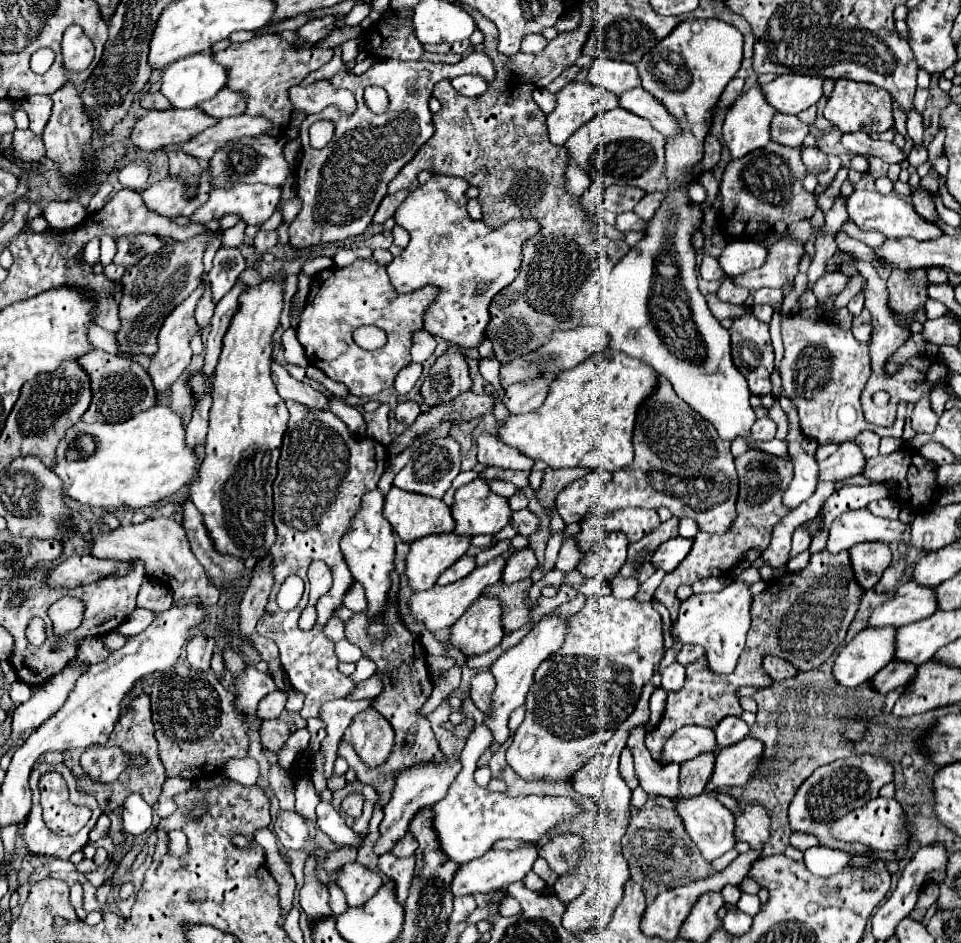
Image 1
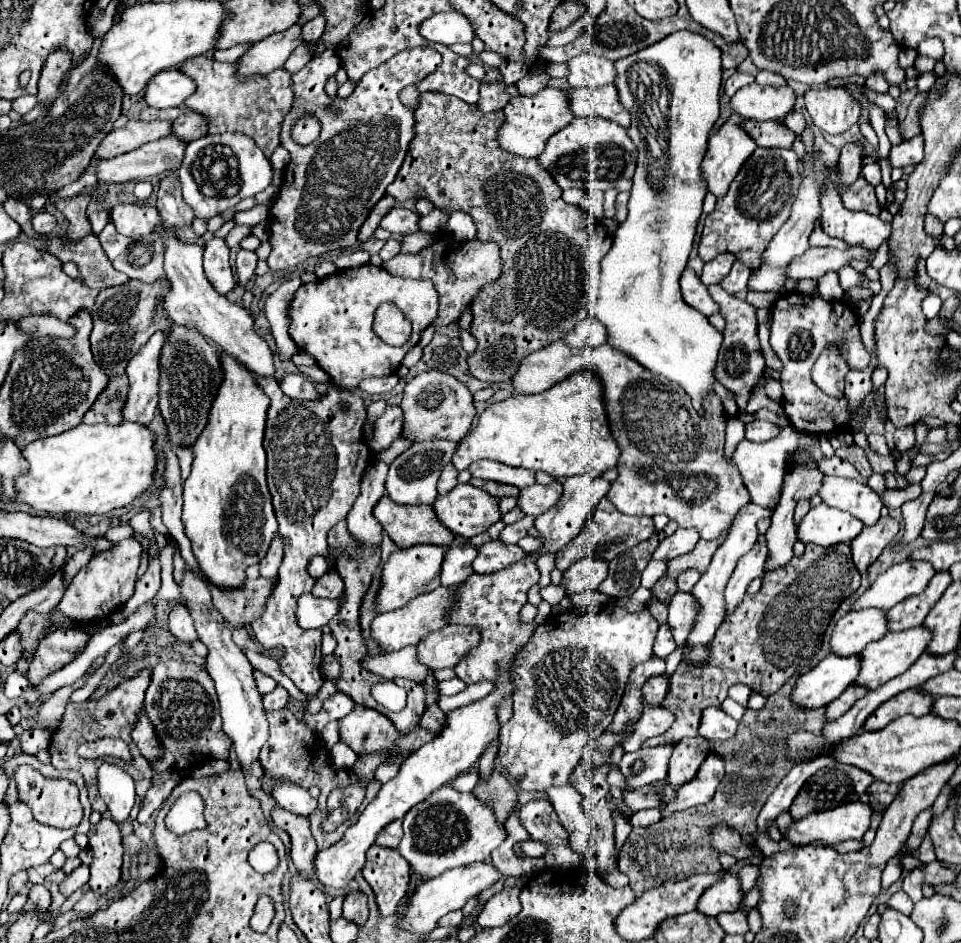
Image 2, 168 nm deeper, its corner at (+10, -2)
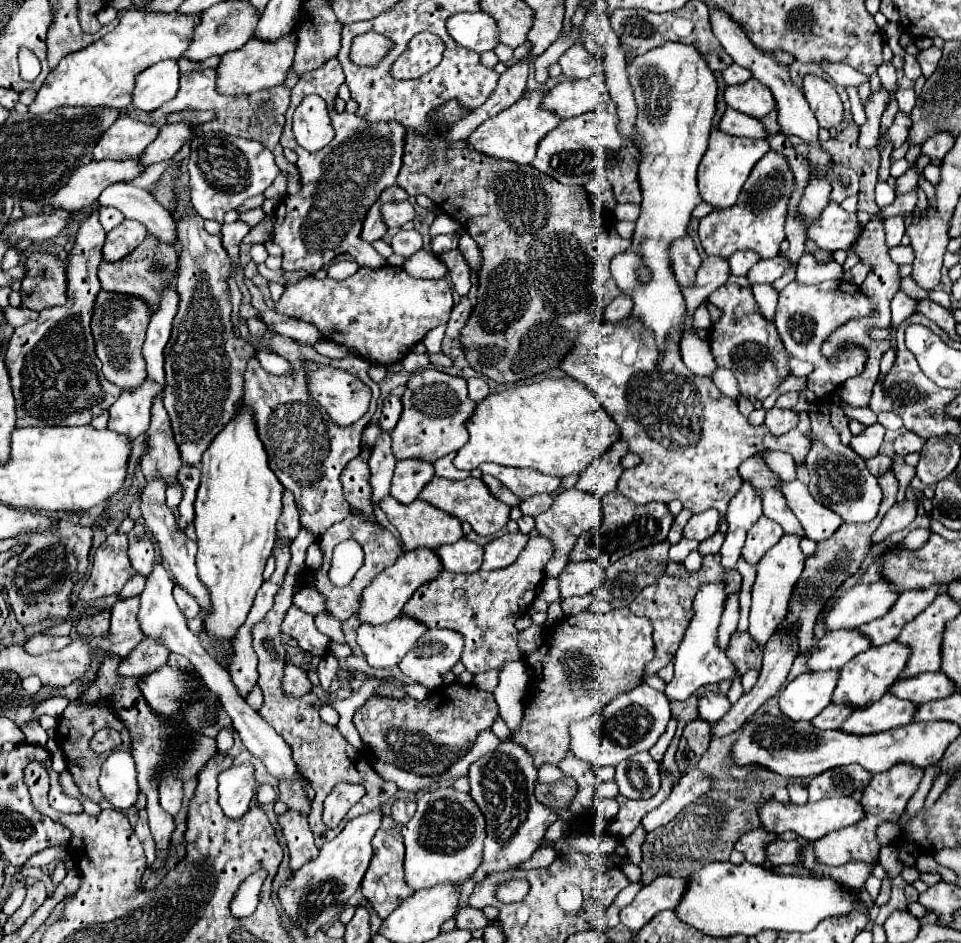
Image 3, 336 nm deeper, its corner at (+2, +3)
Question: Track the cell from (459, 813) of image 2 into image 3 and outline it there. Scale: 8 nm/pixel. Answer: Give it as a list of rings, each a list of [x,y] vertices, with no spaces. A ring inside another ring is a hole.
[[[438,787],[424,793],[418,801],[414,817],[402,827],[406,845],[404,871],[408,885],[418,891],[438,883],[462,885],[478,869],[484,857],[486,819],[470,793],[460,793],[452,787]]]

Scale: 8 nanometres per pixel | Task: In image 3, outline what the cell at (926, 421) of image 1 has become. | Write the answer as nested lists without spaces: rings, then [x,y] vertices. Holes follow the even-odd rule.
[[[902,431],[896,441],[894,441],[894,451],[896,455],[908,455],[908,453],[914,453],[914,451],[920,451],[924,447],[924,439],[912,431]]]

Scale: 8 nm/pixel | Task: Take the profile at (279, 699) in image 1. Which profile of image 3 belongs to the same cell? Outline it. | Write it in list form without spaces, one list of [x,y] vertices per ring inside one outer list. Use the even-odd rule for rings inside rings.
[[[286,665],[284,669],[284,677],[282,677],[282,691],[284,695],[290,699],[298,699],[302,695],[306,695],[312,689],[310,679],[306,677],[306,671],[296,667],[296,665]]]

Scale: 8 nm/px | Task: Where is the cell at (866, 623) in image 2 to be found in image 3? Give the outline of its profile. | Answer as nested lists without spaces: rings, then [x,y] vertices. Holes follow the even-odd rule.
[[[858,629],[828,631],[818,641],[818,647],[812,651],[808,659],[808,669],[842,669],[852,657],[856,657],[862,651],[868,651],[868,647],[872,647],[870,637],[860,633]]]

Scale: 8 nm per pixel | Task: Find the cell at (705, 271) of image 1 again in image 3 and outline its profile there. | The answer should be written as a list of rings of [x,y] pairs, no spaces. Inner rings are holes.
[[[726,283],[720,289],[716,289],[708,297],[708,301],[720,307],[724,313],[722,321],[710,329],[710,349],[716,363],[724,369],[730,369],[736,375],[742,397],[750,401],[764,401],[790,373],[788,371],[790,357],[784,353],[784,345],[774,325],[762,317],[750,287]]]

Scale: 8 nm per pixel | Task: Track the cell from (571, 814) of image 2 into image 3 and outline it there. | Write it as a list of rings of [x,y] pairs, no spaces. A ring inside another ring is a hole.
[[[542,765],[542,767],[540,767],[540,777],[538,777],[538,781],[540,781],[542,785],[552,785],[552,783],[560,781],[562,777],[564,777],[564,773],[562,773],[558,767],[554,767],[554,765]]]

